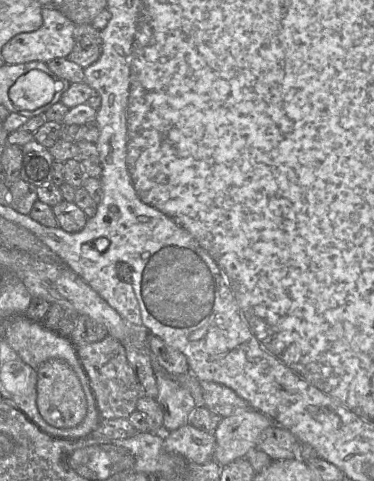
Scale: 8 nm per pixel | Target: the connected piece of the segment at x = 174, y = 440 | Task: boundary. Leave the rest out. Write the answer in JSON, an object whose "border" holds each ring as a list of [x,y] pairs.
{"border":[[[189,423],[164,433],[164,448],[190,462],[205,464],[213,460],[216,439],[213,433],[199,430]]]}

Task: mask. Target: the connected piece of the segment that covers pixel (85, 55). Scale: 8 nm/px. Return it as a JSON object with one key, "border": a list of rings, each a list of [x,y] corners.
{"border":[[[91,24],[76,25],[73,33],[74,47],[67,59],[81,68],[87,68],[96,62],[102,50],[100,31]]]}

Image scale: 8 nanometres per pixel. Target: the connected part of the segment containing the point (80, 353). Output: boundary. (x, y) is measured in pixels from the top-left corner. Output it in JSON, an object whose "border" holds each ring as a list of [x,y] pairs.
{"border":[[[107,335],[101,341],[75,347],[80,364],[87,376],[86,381],[90,382],[90,391],[93,393],[100,418],[127,418],[136,410],[141,388],[127,361],[122,343]]]}

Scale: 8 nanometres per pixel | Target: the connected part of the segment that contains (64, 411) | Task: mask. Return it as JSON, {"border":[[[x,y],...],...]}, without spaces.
{"border":[[[49,359],[37,368],[36,405],[41,417],[51,426],[72,428],[86,416],[86,399],[79,378],[61,359]]]}

